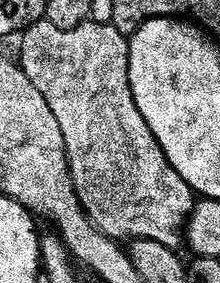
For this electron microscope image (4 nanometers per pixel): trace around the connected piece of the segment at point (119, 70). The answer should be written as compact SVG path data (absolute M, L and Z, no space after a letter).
M47 19L39 21L37 25L31 25L29 29L24 30L20 41L20 57L18 64L23 69L24 74L42 91L42 99L50 103L50 111L54 111L54 119L58 119L58 127L62 127L62 139L66 141L66 151L68 152L68 162L70 163L70 175L76 188L78 199L86 211L88 218L97 225L107 237L114 237L121 243L131 243L141 241L142 239L154 239L154 243L162 243L166 247L179 250L182 245L182 230L186 222L192 215L194 208L194 194L191 187L174 171L174 167L166 159L158 139L150 131L146 119L142 119L142 111L138 111L138 103L134 103L134 95L130 87L130 51L128 50L130 41L123 33L119 33L112 24L103 25L97 21L89 19L82 27L74 27L74 31L58 31L54 23Z

